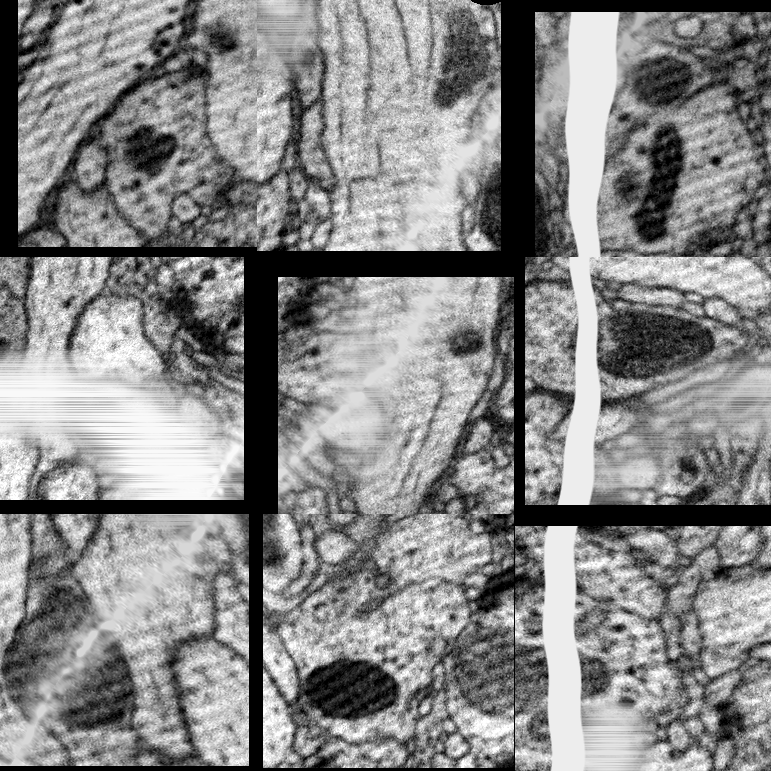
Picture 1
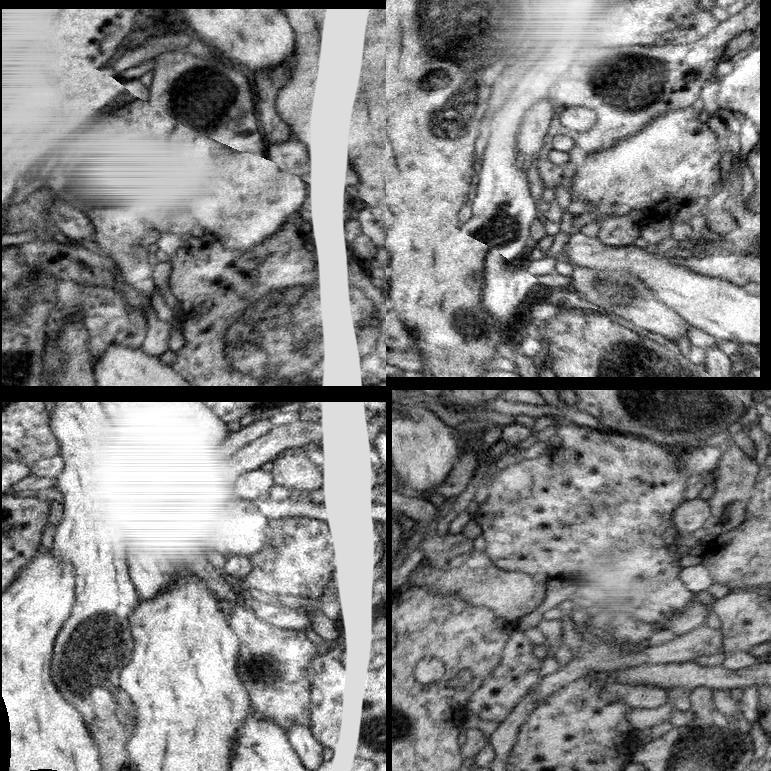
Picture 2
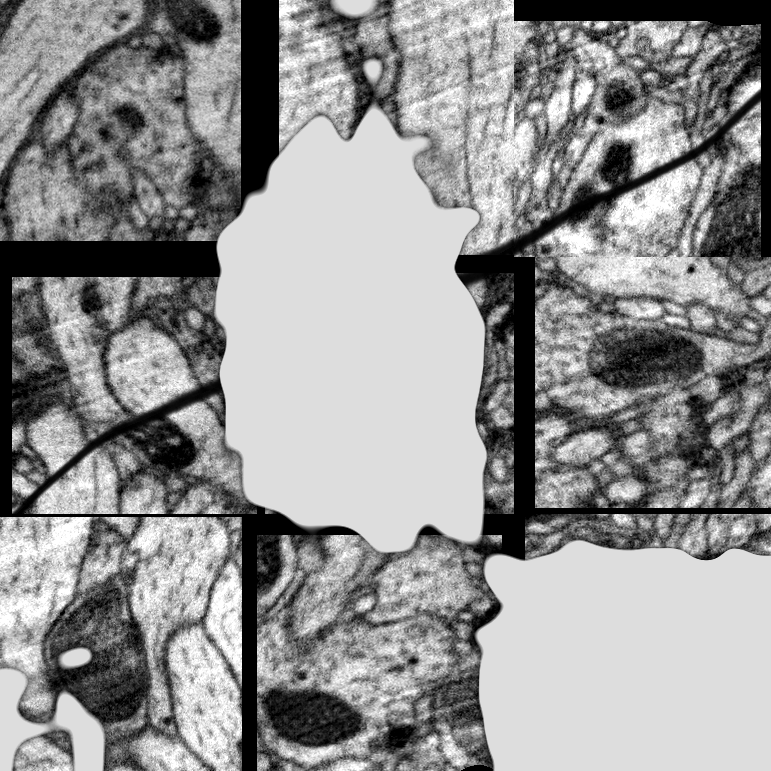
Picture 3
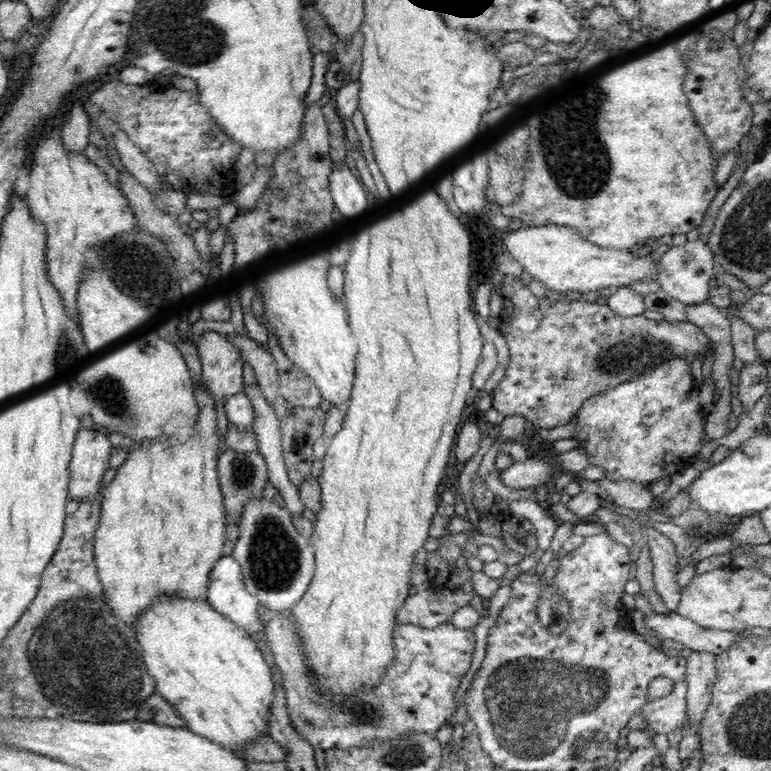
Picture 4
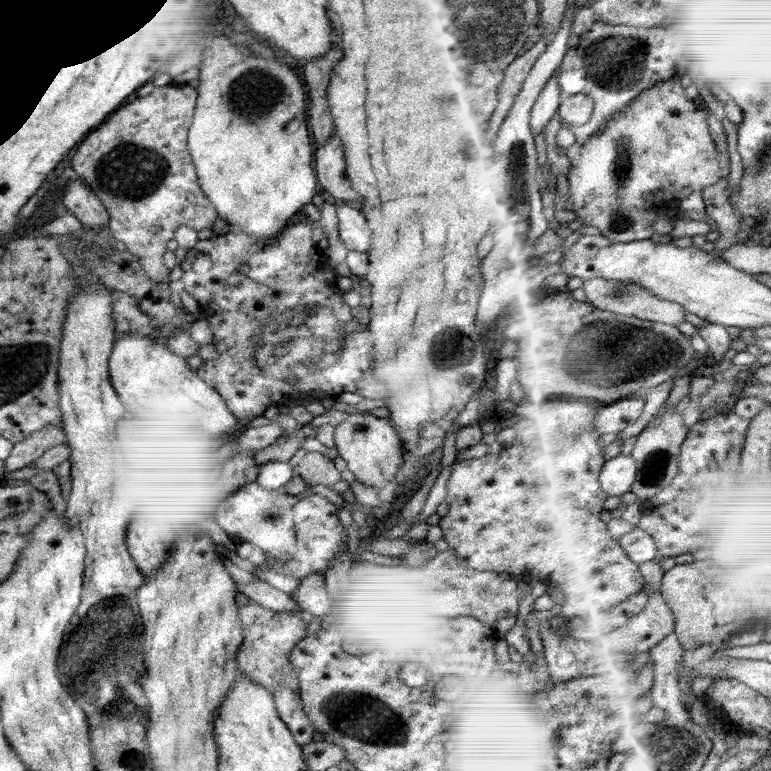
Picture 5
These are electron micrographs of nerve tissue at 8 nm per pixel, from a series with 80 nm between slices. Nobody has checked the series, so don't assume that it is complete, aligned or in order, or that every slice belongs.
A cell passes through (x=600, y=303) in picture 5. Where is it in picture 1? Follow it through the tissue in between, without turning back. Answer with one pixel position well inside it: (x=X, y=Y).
(x=633, y=293)

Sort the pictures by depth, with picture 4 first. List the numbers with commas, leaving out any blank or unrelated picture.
4, 3, 1, 5, 2

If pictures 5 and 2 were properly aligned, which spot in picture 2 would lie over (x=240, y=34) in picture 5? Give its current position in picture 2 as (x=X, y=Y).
(x=187, y=31)

